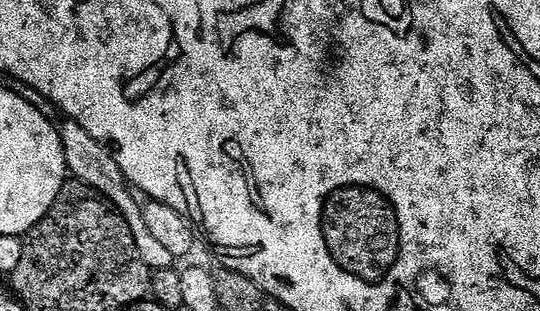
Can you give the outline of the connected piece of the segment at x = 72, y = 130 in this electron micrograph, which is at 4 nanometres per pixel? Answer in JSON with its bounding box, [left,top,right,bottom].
[59,121,173,269]

